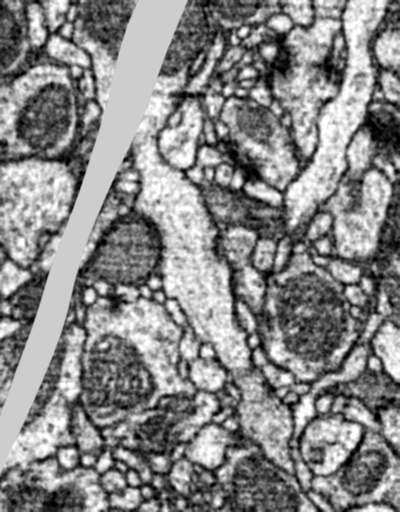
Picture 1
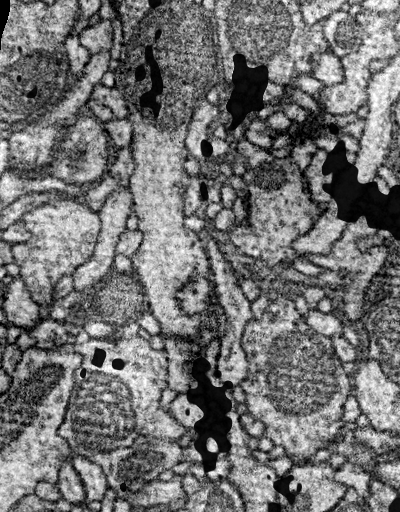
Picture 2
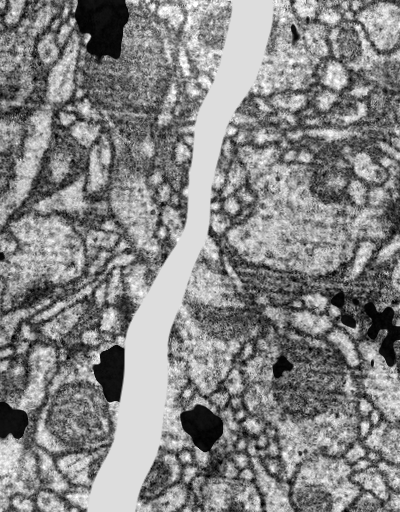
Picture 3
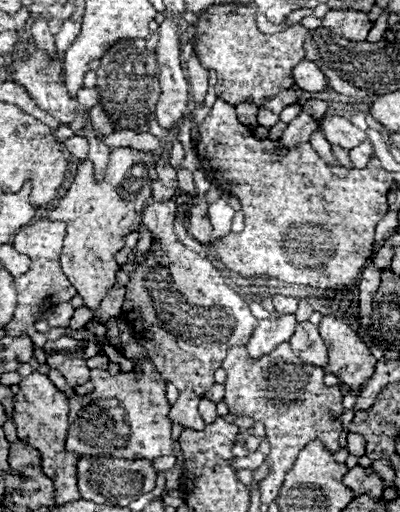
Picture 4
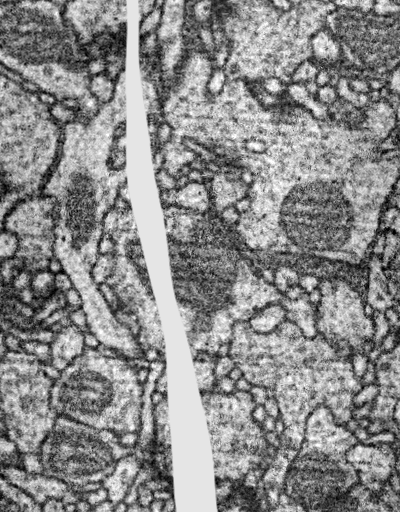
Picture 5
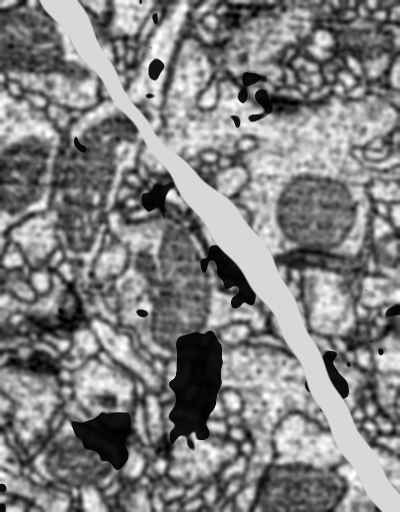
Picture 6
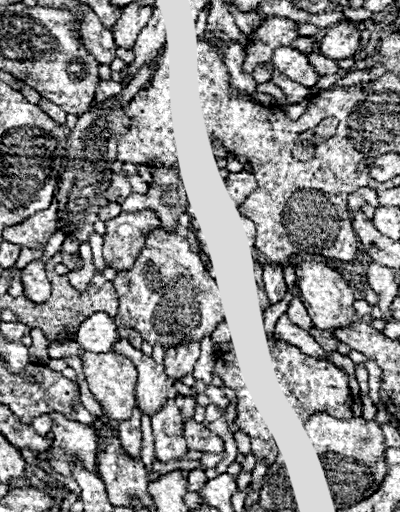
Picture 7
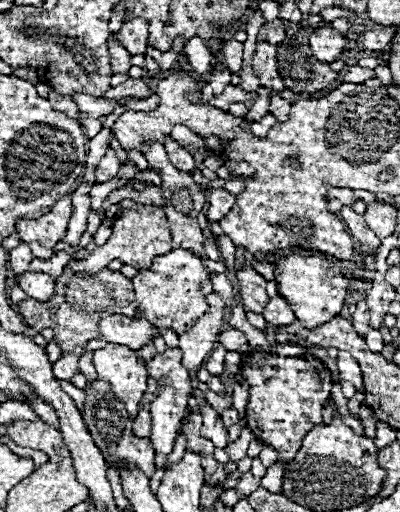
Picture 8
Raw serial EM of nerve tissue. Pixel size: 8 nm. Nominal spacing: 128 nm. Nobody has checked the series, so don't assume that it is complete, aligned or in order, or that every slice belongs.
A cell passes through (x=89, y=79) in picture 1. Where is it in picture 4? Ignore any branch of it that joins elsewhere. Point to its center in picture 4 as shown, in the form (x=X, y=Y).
(x=78, y=145)

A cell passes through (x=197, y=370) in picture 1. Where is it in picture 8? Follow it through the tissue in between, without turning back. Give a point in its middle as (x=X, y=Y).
(x=197, y=345)

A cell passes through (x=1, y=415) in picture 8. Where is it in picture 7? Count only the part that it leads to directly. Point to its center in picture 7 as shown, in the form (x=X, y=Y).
(x=43, y=426)

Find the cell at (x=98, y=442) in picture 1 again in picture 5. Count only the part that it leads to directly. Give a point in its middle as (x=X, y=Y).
(x=55, y=511)

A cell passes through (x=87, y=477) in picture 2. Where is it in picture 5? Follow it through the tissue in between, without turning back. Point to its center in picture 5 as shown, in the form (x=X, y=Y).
(x=23, y=388)

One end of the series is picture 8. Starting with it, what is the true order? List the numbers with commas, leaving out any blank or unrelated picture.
8, 7, 6, 5, 4, 3, 2, 1

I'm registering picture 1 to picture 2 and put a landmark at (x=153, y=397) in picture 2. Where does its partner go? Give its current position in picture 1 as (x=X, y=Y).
(x=166, y=357)

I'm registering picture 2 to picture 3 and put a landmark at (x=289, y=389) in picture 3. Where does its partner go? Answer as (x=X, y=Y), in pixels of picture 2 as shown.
(x=278, y=386)

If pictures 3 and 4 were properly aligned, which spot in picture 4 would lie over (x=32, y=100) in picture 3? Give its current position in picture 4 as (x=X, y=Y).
(x=30, y=114)

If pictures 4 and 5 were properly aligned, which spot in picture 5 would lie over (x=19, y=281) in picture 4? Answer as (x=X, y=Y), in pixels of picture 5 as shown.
(x=3, y=250)

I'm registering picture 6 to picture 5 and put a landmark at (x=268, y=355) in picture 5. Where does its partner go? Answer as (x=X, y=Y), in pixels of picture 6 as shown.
(x=239, y=365)

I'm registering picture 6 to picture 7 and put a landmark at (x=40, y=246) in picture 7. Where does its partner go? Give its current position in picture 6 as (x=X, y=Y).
(x=42, y=249)

